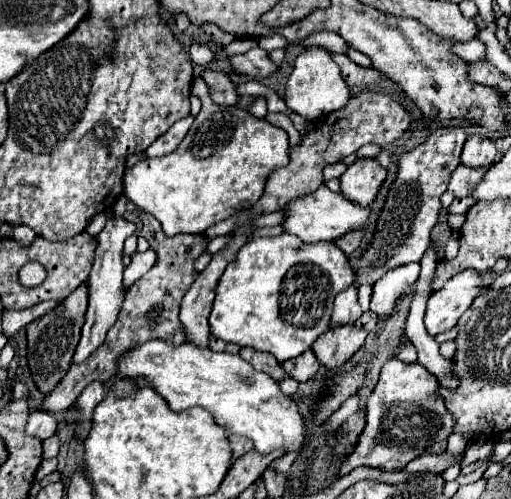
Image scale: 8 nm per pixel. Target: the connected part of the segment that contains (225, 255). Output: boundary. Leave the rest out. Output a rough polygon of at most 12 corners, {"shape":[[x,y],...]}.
{"shape":[[253,229],[235,231],[181,301],[187,343],[209,345],[215,283]]}

